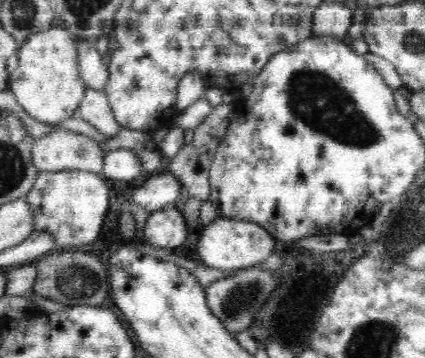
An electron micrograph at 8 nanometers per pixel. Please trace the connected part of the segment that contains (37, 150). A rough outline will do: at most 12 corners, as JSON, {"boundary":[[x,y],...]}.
{"boundary":[[59,127],[33,141],[40,172],[100,175],[98,142]]}

